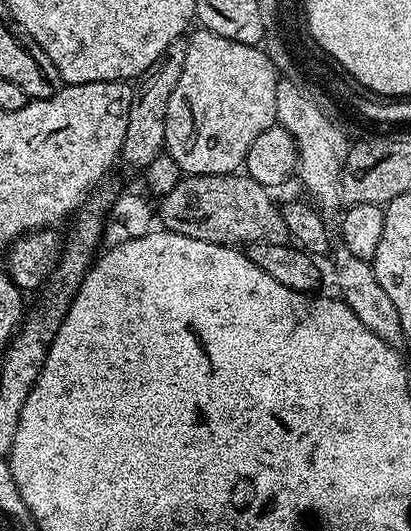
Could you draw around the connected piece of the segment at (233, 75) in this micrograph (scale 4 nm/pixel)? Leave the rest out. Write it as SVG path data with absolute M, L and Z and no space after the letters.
M197 30L191 36L185 46L183 74L179 74L179 82L175 82L175 90L171 90L171 102L167 102L165 148L185 176L227 176L244 165L251 142L255 142L263 130L277 124L275 94L279 71L260 47L231 42L231 38L219 38L219 34L204 30Z

